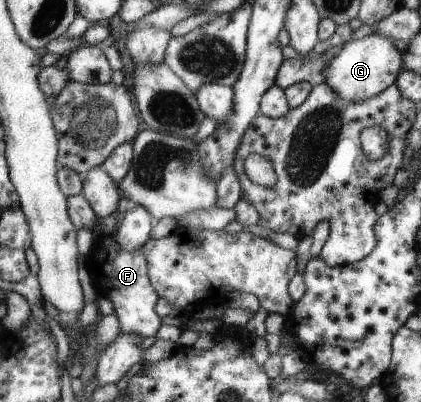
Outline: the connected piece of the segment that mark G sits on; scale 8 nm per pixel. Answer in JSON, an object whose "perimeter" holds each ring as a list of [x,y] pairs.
{"perimeter":[[[382,34],[365,35],[363,38],[346,43],[342,50],[328,62],[328,76],[325,84],[340,94],[342,98],[361,102],[382,93],[382,90],[397,81],[398,74],[403,70],[403,55],[393,45],[390,36]]]}

